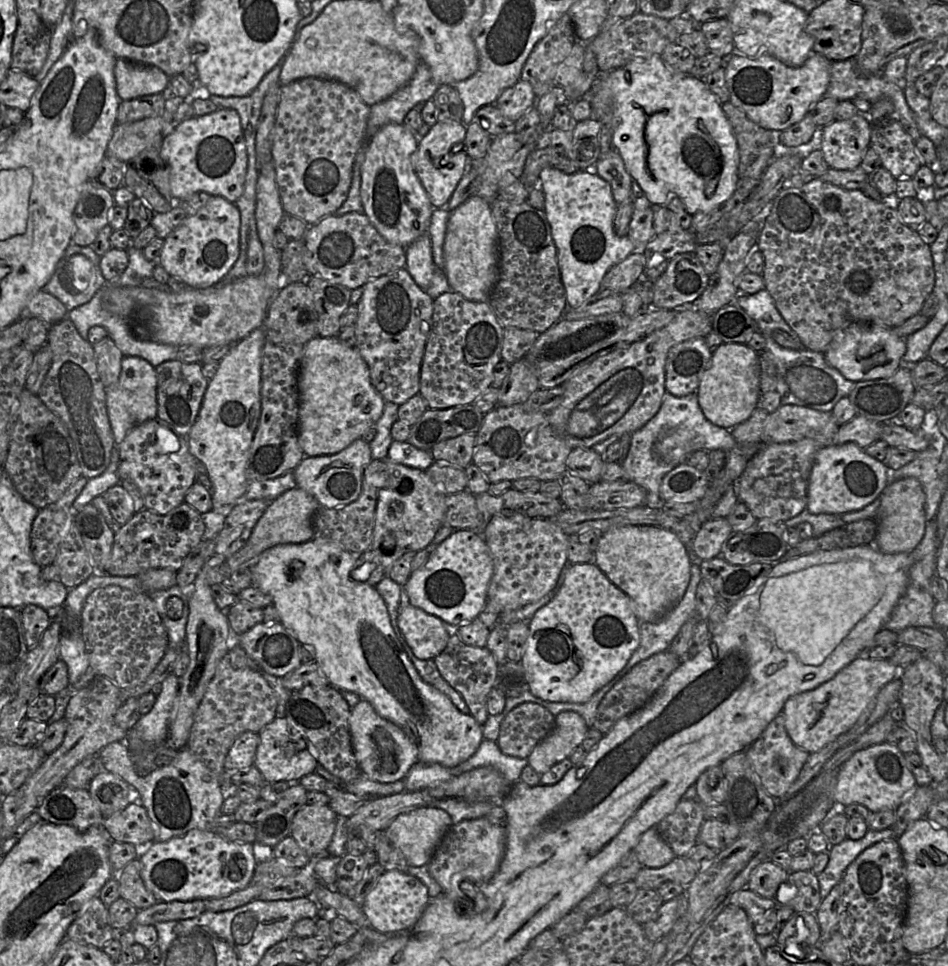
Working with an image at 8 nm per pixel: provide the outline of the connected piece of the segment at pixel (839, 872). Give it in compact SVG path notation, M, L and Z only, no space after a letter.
M891 828L882 831L868 829L864 837L858 840L845 838L841 843L833 845L828 852L827 866L817 875L821 899L827 897L832 888L840 883L847 867L863 850L875 843L889 839L897 840Z

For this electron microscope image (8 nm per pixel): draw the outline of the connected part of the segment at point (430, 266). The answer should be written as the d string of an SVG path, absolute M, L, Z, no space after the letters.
M428 232L419 236L406 248L406 269L421 284L422 290L433 300L443 293L453 292L445 273L433 260L431 238Z

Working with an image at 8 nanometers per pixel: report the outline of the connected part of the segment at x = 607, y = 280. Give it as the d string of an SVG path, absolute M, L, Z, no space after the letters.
M634 251L608 270L601 281L601 290L624 293L643 277L645 268L645 255Z

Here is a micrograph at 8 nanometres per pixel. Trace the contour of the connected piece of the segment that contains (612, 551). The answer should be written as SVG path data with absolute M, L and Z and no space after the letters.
M622 525L604 532L593 562L629 598L640 622L658 622L682 600L691 578L692 561L686 546L670 529L652 525Z

